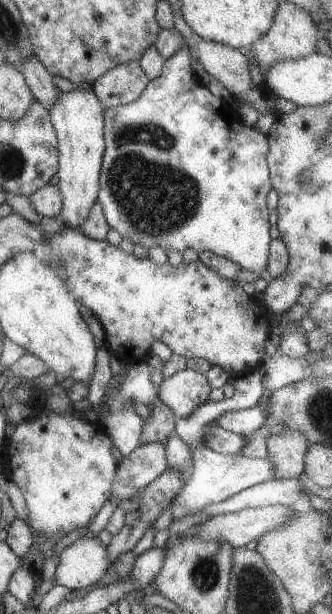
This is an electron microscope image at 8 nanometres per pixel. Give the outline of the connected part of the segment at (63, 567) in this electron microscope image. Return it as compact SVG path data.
M78 539L61 552L55 584L80 590L100 580L110 567L106 548L98 539Z

